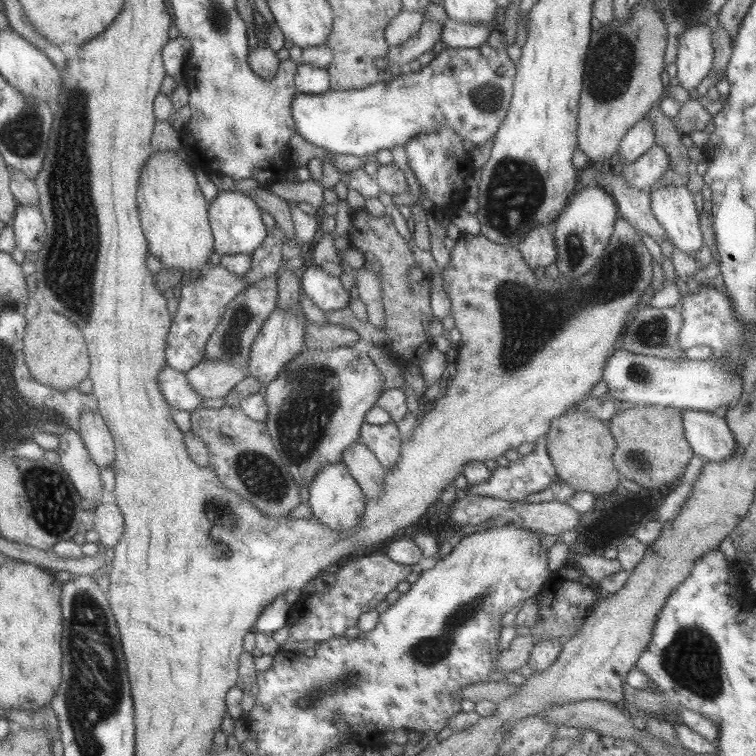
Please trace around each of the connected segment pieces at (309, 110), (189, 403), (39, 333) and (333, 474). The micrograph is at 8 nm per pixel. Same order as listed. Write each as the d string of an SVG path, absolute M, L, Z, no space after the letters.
M485 42L473 48L447 48L432 56L420 71L404 70L403 74L389 82L374 82L359 90L328 90L321 94L297 92L291 103L292 119L297 134L313 146L359 159L379 150L391 151L395 146L404 147L410 138L441 127L450 128L459 138L476 146L494 137L506 115L512 99L515 67L502 45L491 48Z
M165 365L156 376L161 394L171 409L191 412L201 407L201 398L187 382L184 373Z
M42 307L35 316L27 317L26 332L23 338L25 349L22 353L32 379L55 390L77 389L77 384L88 376L88 370L90 369L90 360L88 359L88 352L81 330L68 318Z
M341 460L320 468L308 486L308 505L312 516L335 532L355 528L360 523L365 503L362 490Z

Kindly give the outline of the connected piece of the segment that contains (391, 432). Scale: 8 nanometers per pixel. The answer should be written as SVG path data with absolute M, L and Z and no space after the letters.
M363 421L360 427L359 443L375 455L385 471L390 470L398 463L402 453L401 436L395 423L377 425Z

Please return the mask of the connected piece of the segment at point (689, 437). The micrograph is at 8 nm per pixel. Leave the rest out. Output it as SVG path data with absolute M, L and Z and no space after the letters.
M682 409L680 417L686 442L692 454L719 462L736 454L736 443L720 413Z

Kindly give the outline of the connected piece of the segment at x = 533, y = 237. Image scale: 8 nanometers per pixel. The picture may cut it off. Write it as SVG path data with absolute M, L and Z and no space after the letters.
M537 225L526 232L523 240L516 246L529 268L545 268L556 259L553 240L553 225Z

